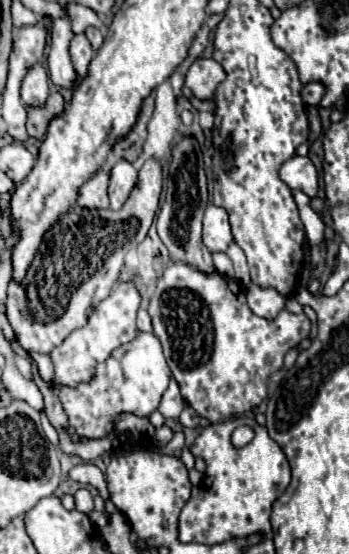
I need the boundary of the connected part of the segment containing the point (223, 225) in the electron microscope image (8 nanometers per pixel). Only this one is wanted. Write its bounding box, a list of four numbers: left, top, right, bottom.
[202,204,232,252]

